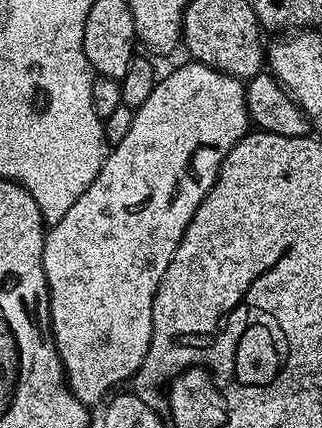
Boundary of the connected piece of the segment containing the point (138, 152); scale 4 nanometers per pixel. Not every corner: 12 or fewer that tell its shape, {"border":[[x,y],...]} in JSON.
{"border":[[161,75],[47,229],[52,337],[86,406],[131,381],[245,85]]}

